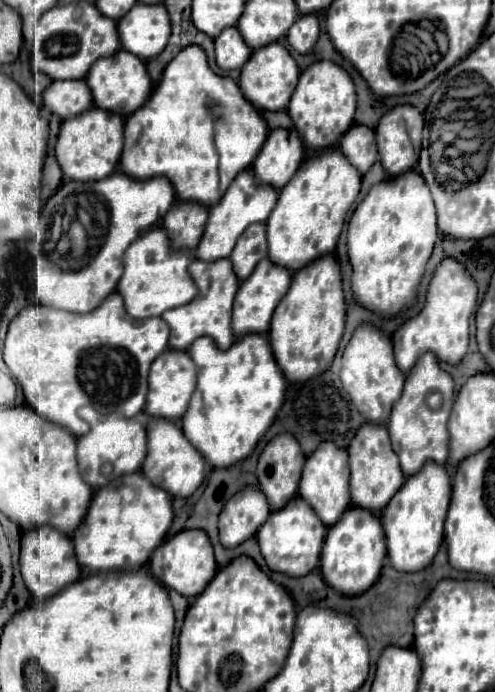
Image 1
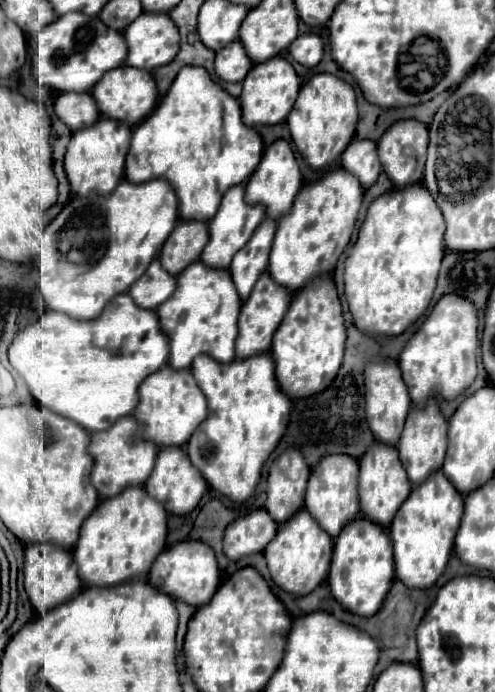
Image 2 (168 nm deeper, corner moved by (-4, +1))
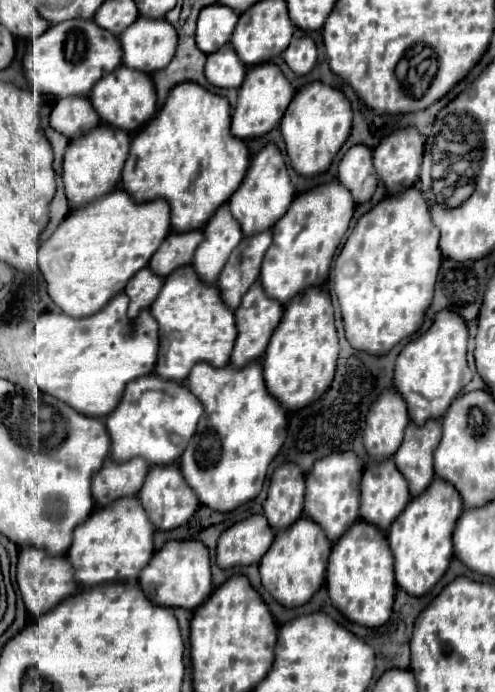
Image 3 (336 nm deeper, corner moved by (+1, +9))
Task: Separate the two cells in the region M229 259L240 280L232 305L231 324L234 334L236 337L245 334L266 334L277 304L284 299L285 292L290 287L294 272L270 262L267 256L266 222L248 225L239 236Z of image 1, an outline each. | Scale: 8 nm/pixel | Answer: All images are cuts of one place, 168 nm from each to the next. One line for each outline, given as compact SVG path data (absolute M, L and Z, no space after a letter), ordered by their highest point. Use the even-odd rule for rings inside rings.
M266 222L251 223L237 240L229 259L237 278L247 279L253 268L267 256Z
M268 256L261 259L253 272L247 279L240 281L240 286L236 293L232 305L232 329L236 337L245 334L266 334L270 327L270 320L276 311L277 304L284 299L285 292L290 287L292 275L291 270L283 269L277 263L270 262Z

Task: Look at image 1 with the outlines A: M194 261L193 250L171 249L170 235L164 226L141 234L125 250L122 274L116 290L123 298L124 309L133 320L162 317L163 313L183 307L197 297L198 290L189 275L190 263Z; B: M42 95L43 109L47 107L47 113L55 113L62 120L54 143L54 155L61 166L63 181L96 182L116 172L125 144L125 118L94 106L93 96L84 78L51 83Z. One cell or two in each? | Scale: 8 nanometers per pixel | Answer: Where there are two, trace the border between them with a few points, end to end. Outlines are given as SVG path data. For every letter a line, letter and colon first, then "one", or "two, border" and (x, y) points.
A: one
B: two, border (93, 106), (74, 117), (62, 120)

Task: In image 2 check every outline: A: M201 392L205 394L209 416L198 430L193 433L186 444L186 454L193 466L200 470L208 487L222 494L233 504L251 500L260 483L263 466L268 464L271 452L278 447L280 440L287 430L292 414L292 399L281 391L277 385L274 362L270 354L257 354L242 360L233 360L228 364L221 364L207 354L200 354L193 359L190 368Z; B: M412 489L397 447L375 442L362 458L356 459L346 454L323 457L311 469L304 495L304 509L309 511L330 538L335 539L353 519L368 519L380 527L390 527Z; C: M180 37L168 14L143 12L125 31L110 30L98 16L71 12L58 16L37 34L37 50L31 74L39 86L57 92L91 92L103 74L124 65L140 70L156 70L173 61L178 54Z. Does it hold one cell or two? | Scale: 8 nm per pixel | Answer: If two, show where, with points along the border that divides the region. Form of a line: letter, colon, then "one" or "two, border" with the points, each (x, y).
A: one
B: two, border (358, 459), (357, 494), (360, 517)
C: two, border (122, 33), (127, 46), (126, 64)

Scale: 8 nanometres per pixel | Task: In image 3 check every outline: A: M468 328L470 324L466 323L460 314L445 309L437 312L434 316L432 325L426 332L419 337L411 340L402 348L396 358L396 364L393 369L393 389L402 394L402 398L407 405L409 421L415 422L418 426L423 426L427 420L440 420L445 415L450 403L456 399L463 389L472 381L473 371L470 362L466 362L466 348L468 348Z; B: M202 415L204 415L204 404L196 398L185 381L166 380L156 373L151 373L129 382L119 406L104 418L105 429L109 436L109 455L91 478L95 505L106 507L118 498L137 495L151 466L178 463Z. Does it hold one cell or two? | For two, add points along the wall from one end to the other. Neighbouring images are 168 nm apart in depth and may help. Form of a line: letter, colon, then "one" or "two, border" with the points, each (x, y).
A: one
B: two, border (109, 454), (114, 460), (119, 462), (132, 456), (140, 456), (151, 465)

